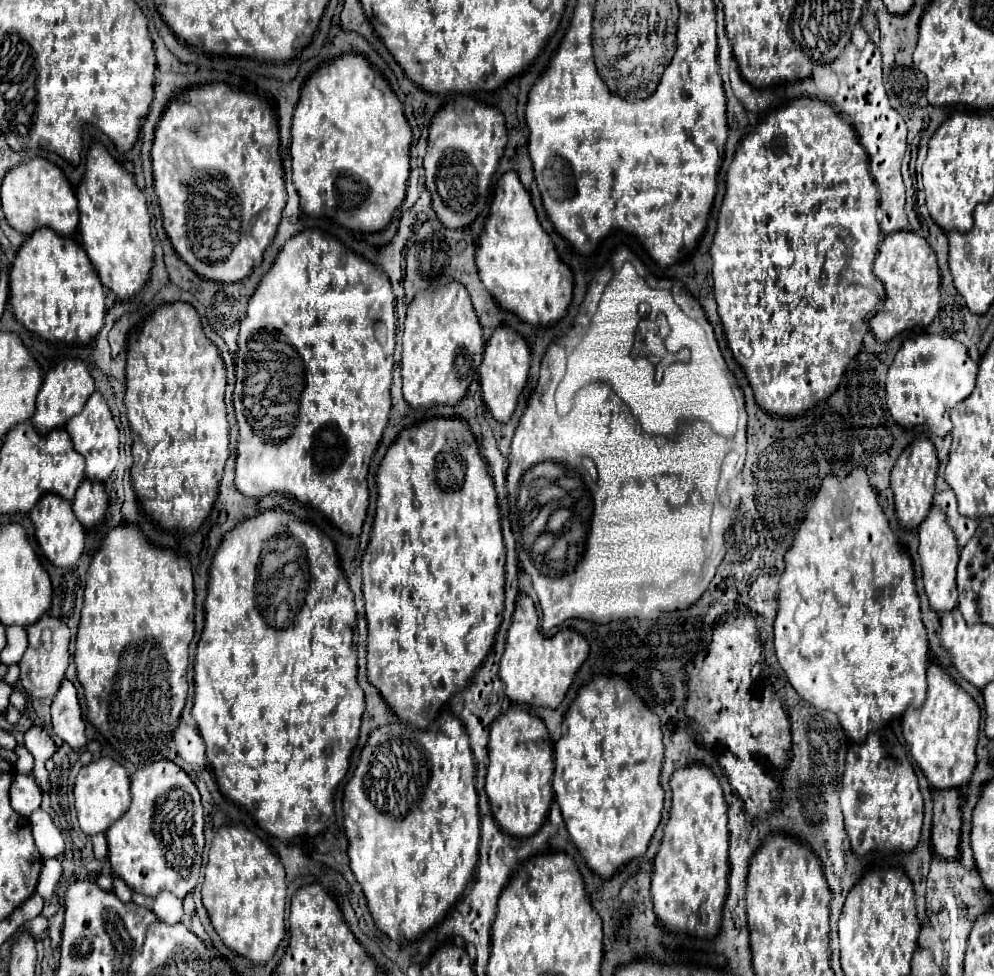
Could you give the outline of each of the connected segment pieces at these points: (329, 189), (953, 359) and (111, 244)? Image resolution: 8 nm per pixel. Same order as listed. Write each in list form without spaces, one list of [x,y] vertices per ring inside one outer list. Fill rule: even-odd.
[[[350,53],[320,65],[302,87],[292,119],[292,181],[300,195],[300,207],[308,215],[330,217],[354,233],[374,233],[386,229],[406,197],[410,143],[412,129],[404,117],[402,103],[390,89],[388,81],[368,63],[366,57]]]
[[[920,335],[916,339],[904,341],[900,351],[896,353],[892,365],[888,367],[886,375],[886,403],[888,409],[894,417],[894,421],[902,429],[912,429],[916,425],[926,425],[934,435],[946,437],[952,431],[952,421],[950,421],[950,409],[964,401],[976,387],[976,377],[978,377],[978,365],[970,359],[966,347],[950,337],[934,337],[934,335]]]
[[[94,143],[82,183],[76,191],[80,207],[80,239],[88,253],[100,281],[110,289],[116,299],[130,299],[150,279],[150,269],[154,265],[154,239],[150,235],[150,213],[146,205],[146,195],[136,187],[132,175],[124,171],[120,163],[112,159],[104,145]]]

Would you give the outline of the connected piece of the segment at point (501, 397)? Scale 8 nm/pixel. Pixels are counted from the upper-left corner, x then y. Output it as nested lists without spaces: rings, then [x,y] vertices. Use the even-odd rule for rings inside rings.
[[[502,325],[498,327],[492,337],[486,343],[484,349],[484,359],[480,365],[480,389],[482,389],[482,399],[486,407],[490,409],[492,417],[498,423],[508,423],[516,405],[518,405],[518,395],[522,393],[526,379],[530,371],[530,349],[528,343],[510,327]]]

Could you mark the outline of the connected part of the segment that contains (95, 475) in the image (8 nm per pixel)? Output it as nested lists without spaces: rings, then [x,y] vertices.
[[[94,391],[92,399],[88,399],[88,403],[84,405],[84,411],[66,423],[66,431],[72,439],[74,449],[86,459],[86,479],[104,483],[118,461],[118,429],[106,405],[106,399],[98,391]]]

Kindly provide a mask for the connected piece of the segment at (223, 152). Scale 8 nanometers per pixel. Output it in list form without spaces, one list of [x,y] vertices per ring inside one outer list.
[[[226,83],[186,89],[166,107],[158,121],[152,147],[154,189],[160,197],[164,229],[180,259],[186,261],[196,275],[218,283],[236,283],[260,265],[264,249],[276,235],[286,205],[284,167],[278,145],[278,125],[270,105]]]

